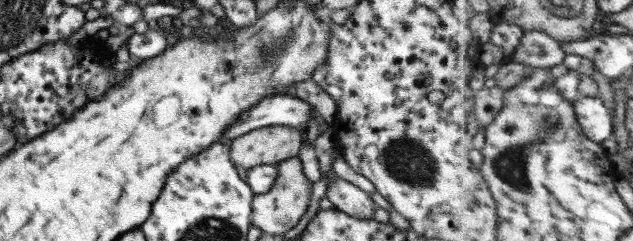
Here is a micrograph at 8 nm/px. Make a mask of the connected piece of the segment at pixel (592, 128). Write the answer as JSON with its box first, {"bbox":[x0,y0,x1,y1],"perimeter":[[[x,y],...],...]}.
{"bbox":[574,96,614,144],"perimeter":[[[599,96],[578,98],[574,102],[574,111],[590,140],[601,144],[614,134],[613,110],[604,106]]]}

